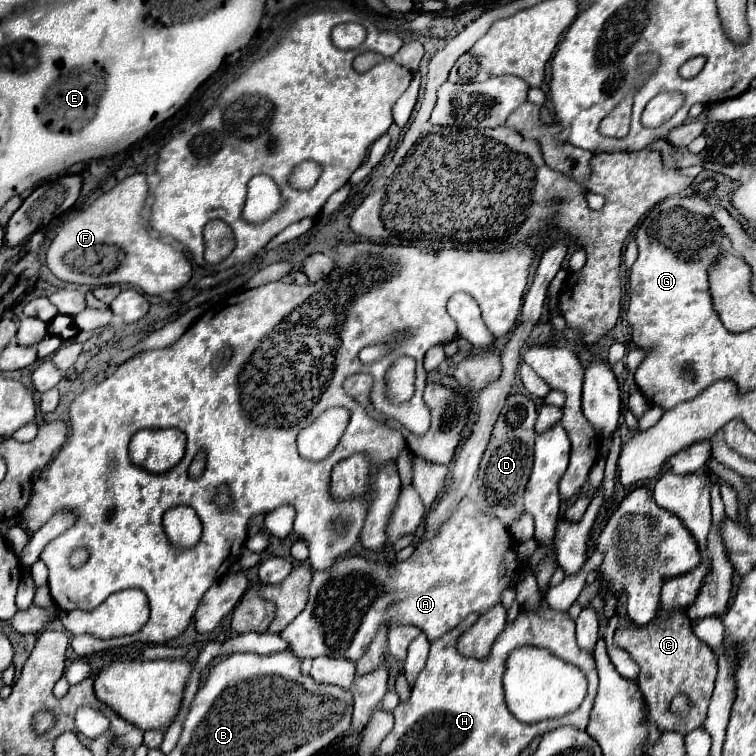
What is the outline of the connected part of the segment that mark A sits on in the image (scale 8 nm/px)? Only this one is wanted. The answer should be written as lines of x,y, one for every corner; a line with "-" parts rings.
462,498
454,514
432,538
422,540
408,560
372,562
364,556
346,556
324,572
316,570
308,588
306,608
280,636
290,642
292,654
298,658
330,656
346,658
352,662
364,656
380,626
392,626
396,624
396,620
398,624
418,626
428,636
428,640
434,642
436,638
454,630
468,614
484,614
492,606
500,604
502,592
510,586
516,586
522,570
524,568
518,558
518,544
508,534
506,526
498,518
482,514
474,500

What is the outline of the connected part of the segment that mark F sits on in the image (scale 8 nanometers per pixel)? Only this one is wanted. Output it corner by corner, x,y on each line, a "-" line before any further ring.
132,174
110,192
98,196
86,210
64,222
60,234
46,252
46,264
64,282
88,280
88,286
132,284
146,294
180,290
192,276
188,256
160,238
150,238
142,224
142,208
148,196
146,174

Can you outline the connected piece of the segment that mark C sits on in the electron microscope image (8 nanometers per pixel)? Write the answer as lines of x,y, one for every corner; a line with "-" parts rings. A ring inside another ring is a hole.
676,610
670,614
658,612
656,620
646,626
634,626
624,618
614,634
614,646
626,650
638,664
640,672
636,682
644,694
648,716
660,732
680,730
680,734
688,734
704,724
710,696
714,690
714,680
718,674
718,656
710,646
696,638
696,634
692,632
692,624
686,618
686,610
-
678,692
684,692
692,700
688,716
680,718
668,710
672,698

